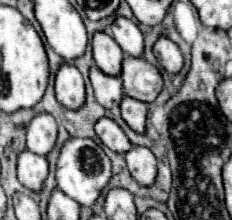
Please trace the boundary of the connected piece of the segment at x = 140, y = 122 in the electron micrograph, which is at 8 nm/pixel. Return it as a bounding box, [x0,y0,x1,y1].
[121,96,147,132]

